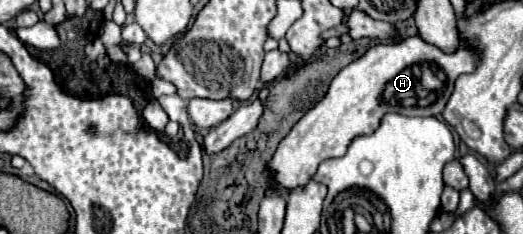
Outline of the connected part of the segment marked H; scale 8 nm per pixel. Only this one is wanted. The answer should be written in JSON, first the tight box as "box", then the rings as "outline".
{"box":[269,36,477,190],"outline":[[[419,36],[369,48],[359,60],[345,66],[333,78],[325,98],[319,100],[281,140],[269,162],[269,170],[275,172],[273,184],[281,190],[293,190],[307,184],[323,160],[343,156],[351,140],[375,132],[387,112],[405,116],[439,116],[451,96],[457,76],[473,72],[477,64],[477,52],[467,48],[463,42],[453,54],[441,52]]]}

